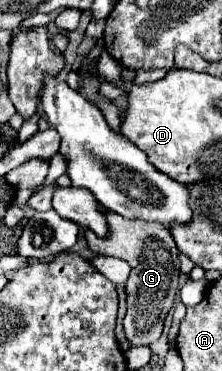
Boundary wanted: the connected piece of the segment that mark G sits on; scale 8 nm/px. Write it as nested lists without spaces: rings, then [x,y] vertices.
[[[105,211],[105,221],[109,223],[109,235],[105,239],[93,235],[93,231],[83,229],[83,235],[91,251],[99,255],[111,255],[127,261],[131,265],[131,275],[127,279],[127,315],[123,319],[125,335],[131,345],[151,345],[159,339],[163,331],[163,321],[173,307],[179,279],[179,251],[167,227],[161,223],[149,223],[143,219],[125,219],[113,211]]]

